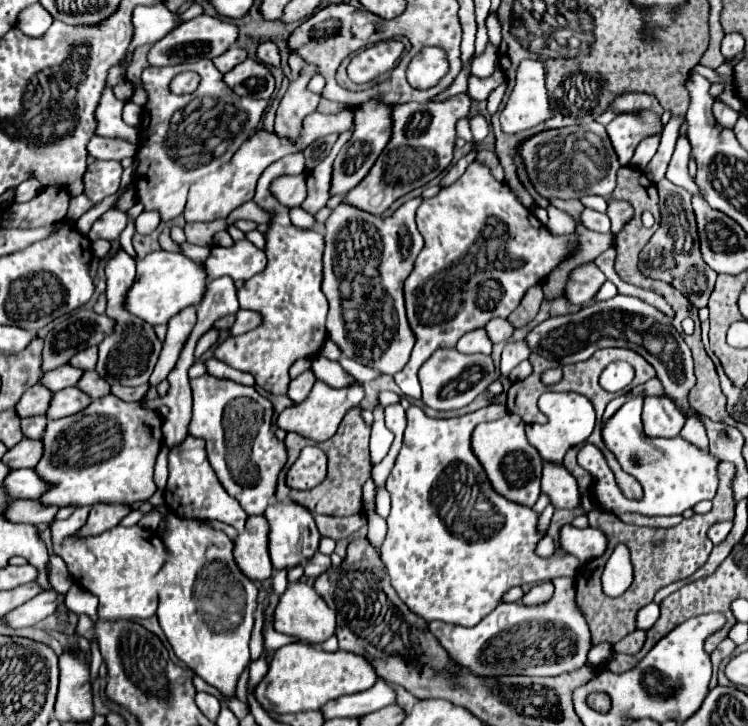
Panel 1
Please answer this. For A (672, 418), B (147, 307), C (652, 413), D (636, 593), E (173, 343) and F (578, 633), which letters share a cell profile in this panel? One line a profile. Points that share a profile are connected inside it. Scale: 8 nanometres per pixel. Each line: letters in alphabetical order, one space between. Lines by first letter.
A C
B
D
E
F

